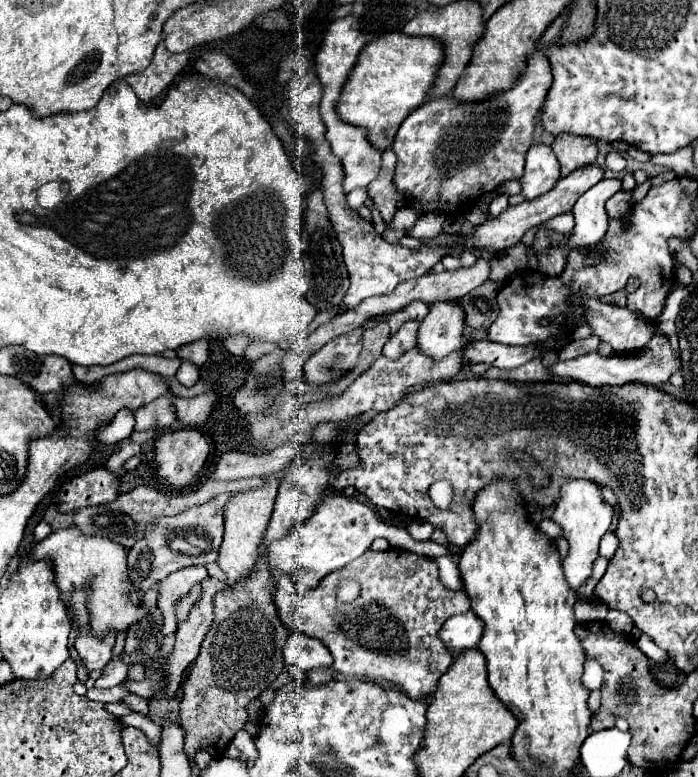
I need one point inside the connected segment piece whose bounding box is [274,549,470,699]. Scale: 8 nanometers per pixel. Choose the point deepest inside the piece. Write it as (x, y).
(390, 631)

